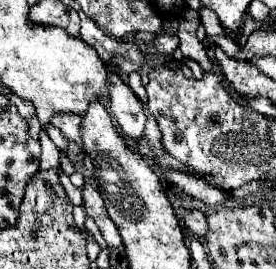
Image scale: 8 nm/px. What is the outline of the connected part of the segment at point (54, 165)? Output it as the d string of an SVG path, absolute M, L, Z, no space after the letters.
M46 131L40 133L40 145L42 145L42 161L40 161L40 167L42 169L60 169L60 151L50 141L50 137L48 137Z

